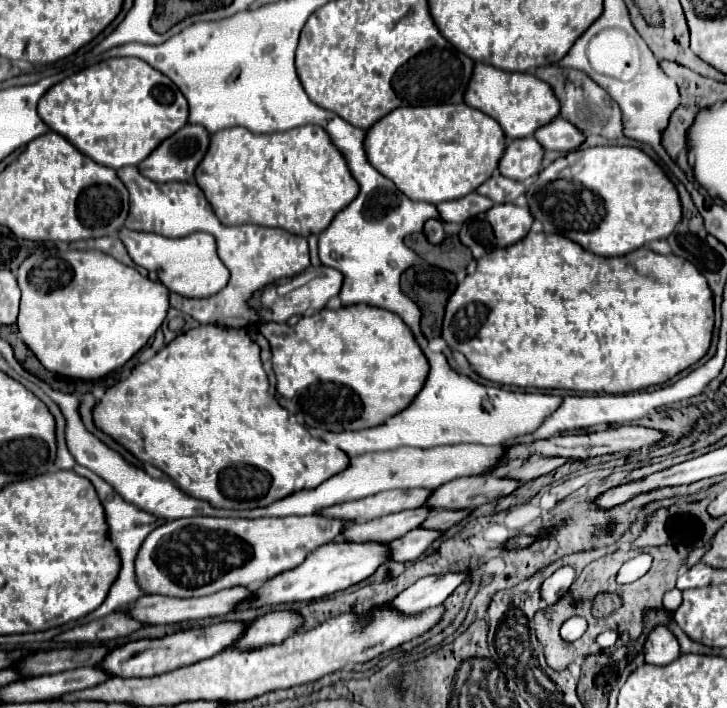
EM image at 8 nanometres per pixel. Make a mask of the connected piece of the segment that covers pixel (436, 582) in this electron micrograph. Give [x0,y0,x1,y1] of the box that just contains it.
[391,570,469,614]

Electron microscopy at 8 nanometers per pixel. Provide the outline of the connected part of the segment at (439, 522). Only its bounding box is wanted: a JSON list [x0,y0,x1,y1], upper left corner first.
[425,510,471,530]

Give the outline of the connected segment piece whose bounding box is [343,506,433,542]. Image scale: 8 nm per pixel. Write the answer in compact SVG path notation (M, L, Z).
M413 508L413 510L403 510L391 516L383 516L383 518L375 518L369 522L361 522L361 524L353 524L351 528L347 528L347 532L343 534L347 540L383 540L383 542L393 542L399 536L407 534L411 528L419 528L429 512L433 508Z

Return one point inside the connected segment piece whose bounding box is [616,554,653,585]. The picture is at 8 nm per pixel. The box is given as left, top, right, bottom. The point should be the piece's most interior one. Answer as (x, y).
(635, 567)

